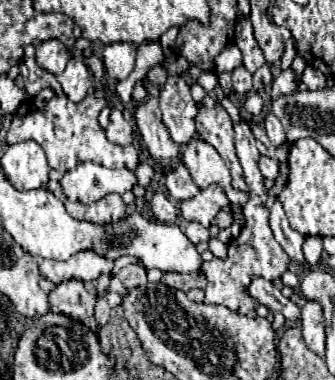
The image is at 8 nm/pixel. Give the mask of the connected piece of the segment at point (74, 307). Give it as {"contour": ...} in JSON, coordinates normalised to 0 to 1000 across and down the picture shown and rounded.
{"contour":[[[209,734],[197,745],[179,745],[161,755],[161,766],[143,776],[149,787],[149,818],[185,824],[197,834],[215,834],[281,876],[299,876],[299,855],[281,839],[281,797],[287,776],[269,776],[245,739]]]}

